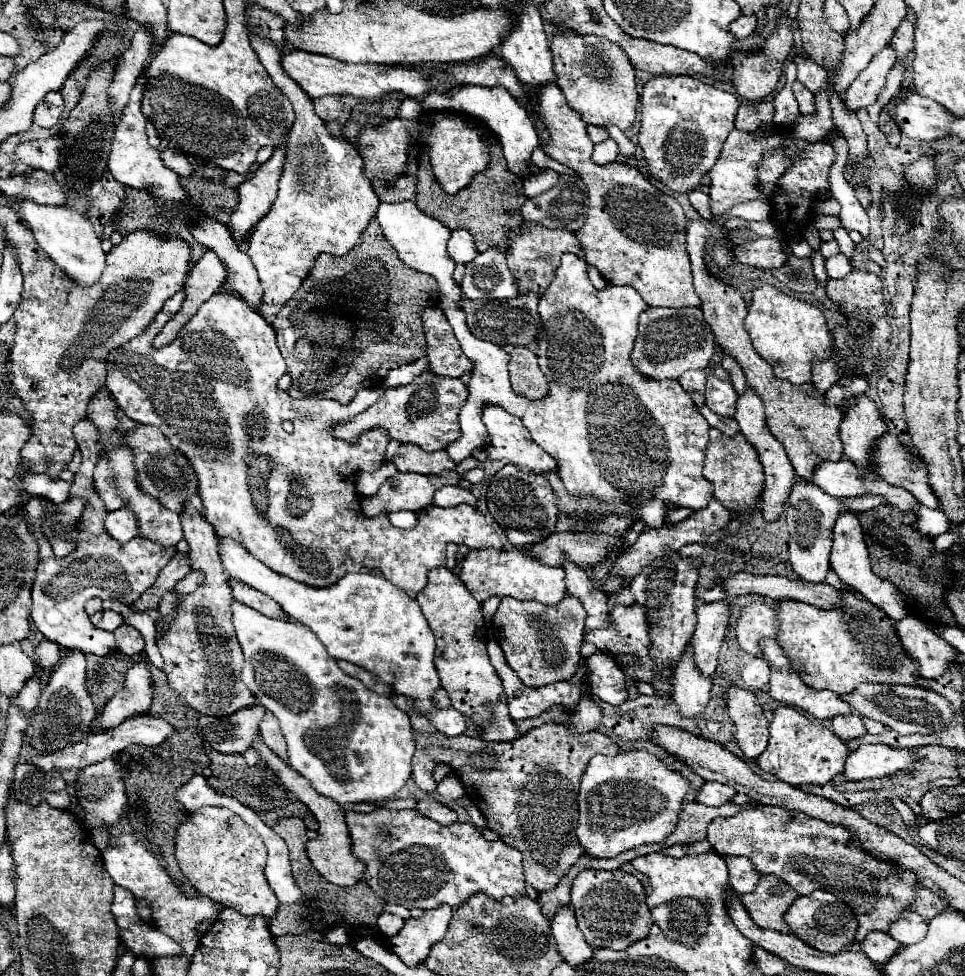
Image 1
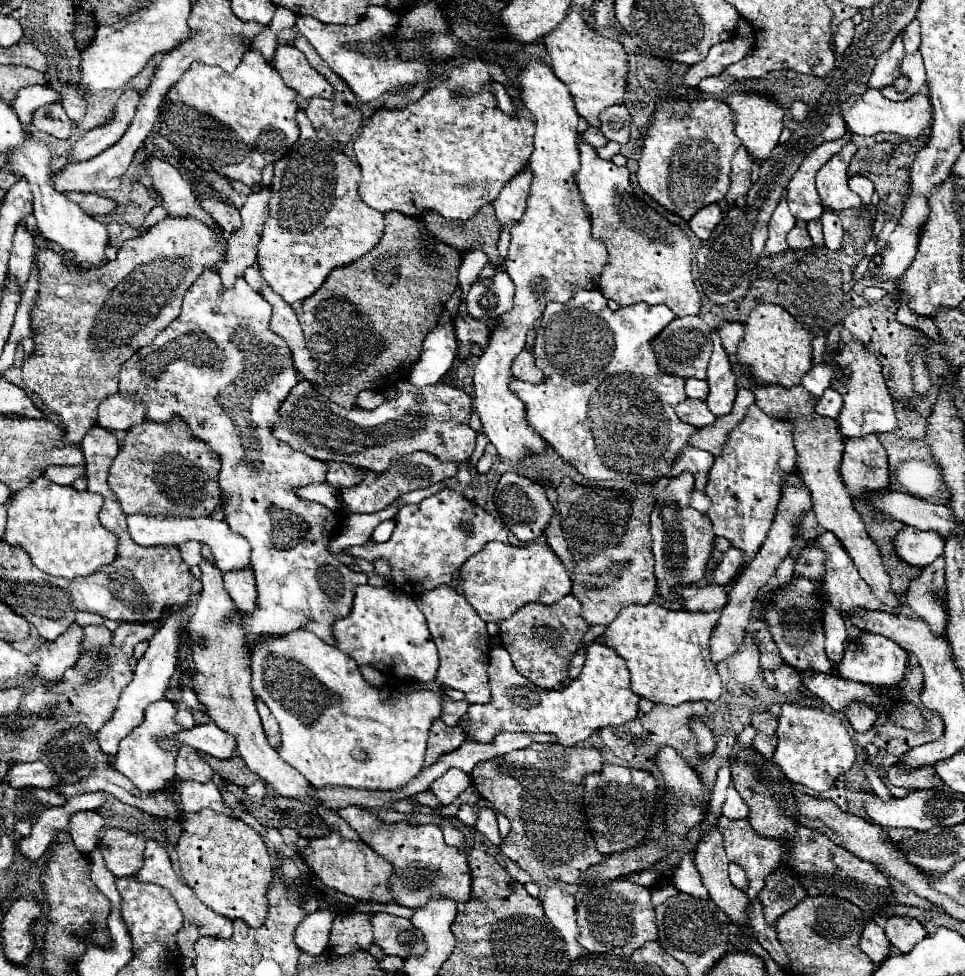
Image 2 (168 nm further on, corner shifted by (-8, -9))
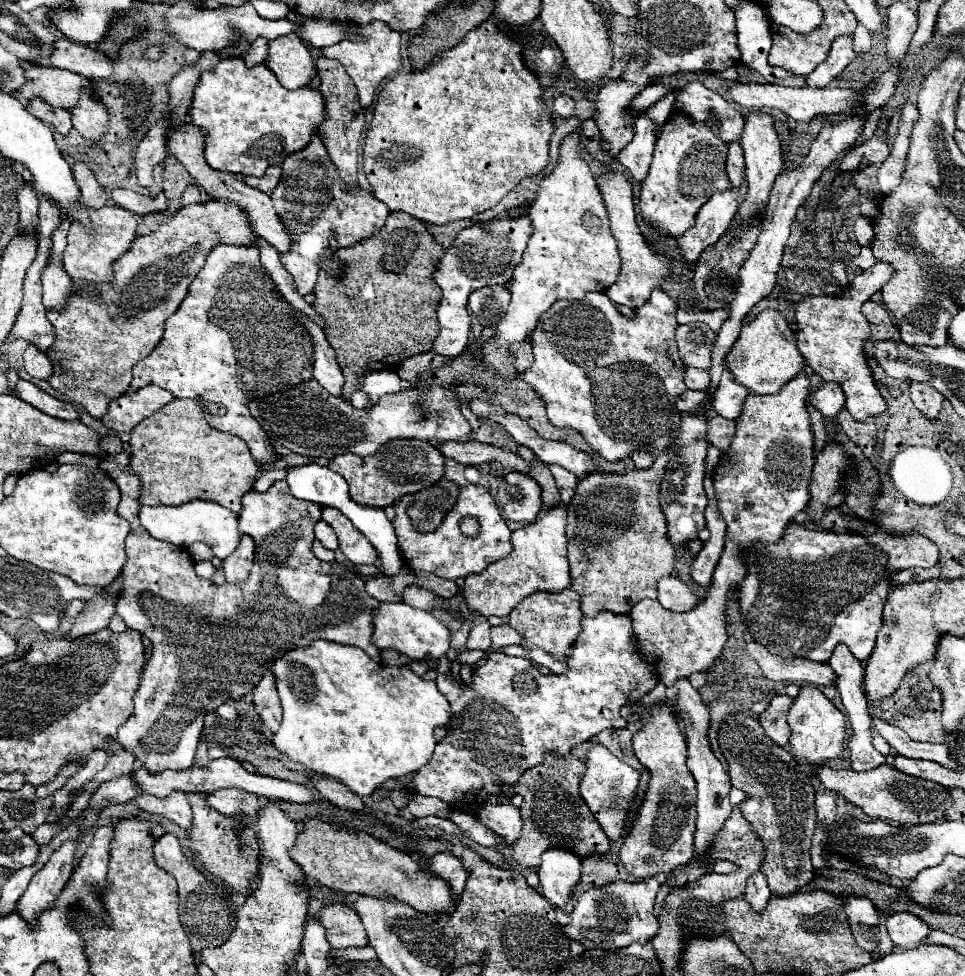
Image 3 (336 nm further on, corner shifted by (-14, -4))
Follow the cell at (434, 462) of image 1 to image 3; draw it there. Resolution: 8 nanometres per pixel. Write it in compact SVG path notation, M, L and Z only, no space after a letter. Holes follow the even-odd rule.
M398 438L382 444L380 450L366 458L360 458L352 452L334 456L328 468L348 482L348 494L356 504L386 508L394 502L394 498L414 494L416 490L422 490L424 486L438 482L444 476L444 456L436 446L428 442L414 438Z

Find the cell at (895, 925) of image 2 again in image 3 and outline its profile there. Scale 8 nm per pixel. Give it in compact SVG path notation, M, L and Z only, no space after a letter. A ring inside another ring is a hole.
M910 912L890 914L886 920L886 930L888 930L892 942L902 948L914 948L930 932L928 924L924 924L918 916L910 914Z

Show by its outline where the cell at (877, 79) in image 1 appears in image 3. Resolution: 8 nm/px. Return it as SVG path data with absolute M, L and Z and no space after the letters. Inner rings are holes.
M894 2L888 6L886 12L886 26L888 26L888 36L886 36L886 46L888 46L888 58L894 66L904 58L908 44L916 32L916 14L914 10L904 4L904 2Z

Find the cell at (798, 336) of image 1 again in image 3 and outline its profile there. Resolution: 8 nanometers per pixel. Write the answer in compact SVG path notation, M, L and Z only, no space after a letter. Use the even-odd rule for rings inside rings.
M764 310L756 320L742 326L736 344L726 356L726 364L736 382L744 384L754 394L776 394L786 382L804 370L804 358L800 358L796 348L796 336L776 310Z

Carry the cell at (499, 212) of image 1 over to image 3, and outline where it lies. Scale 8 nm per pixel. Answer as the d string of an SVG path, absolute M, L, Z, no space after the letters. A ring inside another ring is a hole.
M458 220L458 222L450 222L450 224L444 224L444 226L428 226L428 232L432 234L432 238L440 244L440 246L444 246L444 248L448 248L450 244L452 244L452 238L456 238L456 234L462 230L462 228L468 228L468 226L472 226L474 222L470 222L470 220Z

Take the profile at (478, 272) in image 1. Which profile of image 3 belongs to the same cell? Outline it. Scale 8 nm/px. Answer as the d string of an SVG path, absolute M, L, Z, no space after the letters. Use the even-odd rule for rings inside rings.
M486 286L470 294L468 308L482 326L496 326L506 314L510 304L510 292L504 286Z

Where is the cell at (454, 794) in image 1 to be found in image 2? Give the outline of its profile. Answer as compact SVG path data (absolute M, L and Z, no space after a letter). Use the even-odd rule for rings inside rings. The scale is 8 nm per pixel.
M462 805L458 809L458 815L456 815L462 823L466 825L474 825L476 823L476 807L474 805Z

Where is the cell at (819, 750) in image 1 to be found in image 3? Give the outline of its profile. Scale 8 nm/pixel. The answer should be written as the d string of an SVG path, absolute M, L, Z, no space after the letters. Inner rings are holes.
M802 686L790 712L788 724L792 728L790 746L792 754L802 762L836 764L844 756L844 736L846 736L846 714L842 714L818 688Z

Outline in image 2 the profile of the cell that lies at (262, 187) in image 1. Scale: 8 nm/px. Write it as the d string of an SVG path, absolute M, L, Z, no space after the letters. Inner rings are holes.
M264 187L258 193L248 194L240 213L242 227L226 239L224 263L218 267L218 275L222 277L222 291L234 287L238 277L244 277L244 271L256 263L254 251L258 251L260 235L264 223L268 221L268 203L270 203L272 187Z

